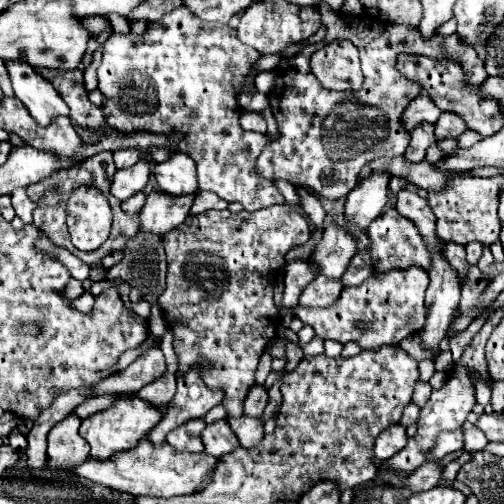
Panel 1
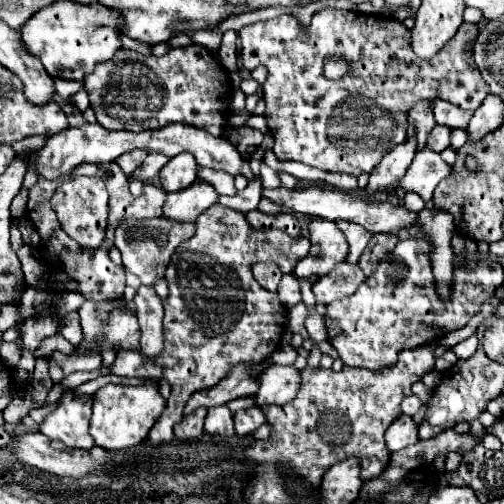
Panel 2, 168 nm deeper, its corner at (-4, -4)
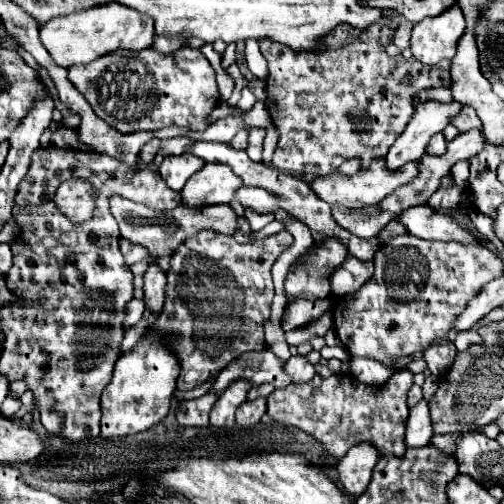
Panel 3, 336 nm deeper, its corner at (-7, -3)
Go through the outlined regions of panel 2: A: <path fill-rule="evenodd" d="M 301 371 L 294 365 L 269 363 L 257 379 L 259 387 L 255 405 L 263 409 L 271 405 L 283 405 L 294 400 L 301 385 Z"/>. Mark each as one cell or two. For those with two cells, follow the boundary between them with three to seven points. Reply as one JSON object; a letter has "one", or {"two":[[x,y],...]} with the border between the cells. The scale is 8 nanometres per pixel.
{"A":"one"}

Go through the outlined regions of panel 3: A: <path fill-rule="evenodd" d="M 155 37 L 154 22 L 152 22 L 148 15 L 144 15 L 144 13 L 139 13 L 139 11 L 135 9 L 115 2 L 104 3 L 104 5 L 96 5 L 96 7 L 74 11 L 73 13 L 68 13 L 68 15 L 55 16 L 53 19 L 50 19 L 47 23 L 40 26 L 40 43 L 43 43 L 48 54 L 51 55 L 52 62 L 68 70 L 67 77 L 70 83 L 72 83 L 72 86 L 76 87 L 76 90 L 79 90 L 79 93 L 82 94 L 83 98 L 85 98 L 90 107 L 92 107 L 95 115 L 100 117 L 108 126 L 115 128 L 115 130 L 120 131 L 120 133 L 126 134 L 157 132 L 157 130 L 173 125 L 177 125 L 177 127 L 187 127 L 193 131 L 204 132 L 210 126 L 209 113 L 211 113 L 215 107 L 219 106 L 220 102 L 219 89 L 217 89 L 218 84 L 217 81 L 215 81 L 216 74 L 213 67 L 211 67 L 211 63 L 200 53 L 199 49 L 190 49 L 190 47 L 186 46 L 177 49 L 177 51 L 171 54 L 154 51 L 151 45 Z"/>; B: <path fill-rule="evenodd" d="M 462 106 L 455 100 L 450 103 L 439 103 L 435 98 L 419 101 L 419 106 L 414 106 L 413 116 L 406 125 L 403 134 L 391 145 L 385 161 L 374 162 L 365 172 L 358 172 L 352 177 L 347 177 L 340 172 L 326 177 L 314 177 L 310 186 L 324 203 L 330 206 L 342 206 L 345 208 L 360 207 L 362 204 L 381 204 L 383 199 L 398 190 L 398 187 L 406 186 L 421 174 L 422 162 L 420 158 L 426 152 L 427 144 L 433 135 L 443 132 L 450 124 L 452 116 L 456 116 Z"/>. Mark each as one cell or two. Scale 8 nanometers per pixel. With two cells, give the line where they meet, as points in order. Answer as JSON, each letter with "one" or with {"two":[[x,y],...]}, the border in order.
{"A":{"two":[[150,48],[114,51],[98,56],[90,62],[72,65],[68,70]]},"B":{"two":[[419,160],[409,160],[395,170],[388,170],[385,161]]}}

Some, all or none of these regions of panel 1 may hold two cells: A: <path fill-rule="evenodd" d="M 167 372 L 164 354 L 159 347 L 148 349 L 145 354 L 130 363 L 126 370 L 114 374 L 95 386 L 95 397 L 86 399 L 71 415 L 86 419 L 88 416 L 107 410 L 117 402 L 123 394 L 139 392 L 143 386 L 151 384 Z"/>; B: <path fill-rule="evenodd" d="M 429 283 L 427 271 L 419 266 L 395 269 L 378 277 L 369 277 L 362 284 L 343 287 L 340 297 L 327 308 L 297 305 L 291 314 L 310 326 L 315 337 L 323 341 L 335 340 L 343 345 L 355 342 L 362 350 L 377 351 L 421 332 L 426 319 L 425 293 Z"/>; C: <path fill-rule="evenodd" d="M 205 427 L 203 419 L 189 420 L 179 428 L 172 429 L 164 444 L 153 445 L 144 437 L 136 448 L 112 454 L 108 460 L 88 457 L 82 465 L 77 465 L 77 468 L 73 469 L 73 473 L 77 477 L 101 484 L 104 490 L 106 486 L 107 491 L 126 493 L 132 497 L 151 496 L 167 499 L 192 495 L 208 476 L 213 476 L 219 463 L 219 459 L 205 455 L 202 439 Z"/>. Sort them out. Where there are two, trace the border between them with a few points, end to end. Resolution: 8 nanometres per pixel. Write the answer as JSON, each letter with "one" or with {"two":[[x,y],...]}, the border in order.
{"A":{"two":[[123,393],[106,392],[95,395]]},"B":"one","C":{"two":[[165,443],[168,443],[179,452],[204,453]]}}

